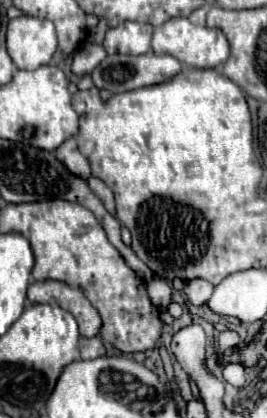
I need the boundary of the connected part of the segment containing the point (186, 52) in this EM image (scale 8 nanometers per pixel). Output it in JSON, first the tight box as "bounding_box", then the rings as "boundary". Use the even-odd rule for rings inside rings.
{"bounding_box":[152,18,230,68],"boundary":[[[172,18],[172,20],[164,22],[162,26],[158,26],[154,30],[152,50],[156,54],[170,54],[176,60],[180,60],[182,64],[190,66],[190,68],[216,68],[216,66],[222,66],[228,58],[228,52],[230,52],[228,40],[226,40],[222,30],[208,28],[208,26],[196,26],[188,18]]]}

